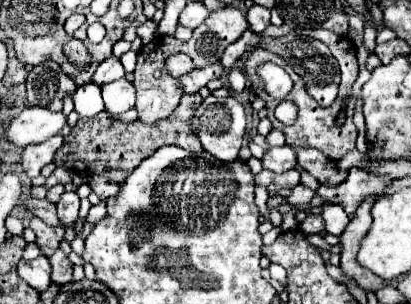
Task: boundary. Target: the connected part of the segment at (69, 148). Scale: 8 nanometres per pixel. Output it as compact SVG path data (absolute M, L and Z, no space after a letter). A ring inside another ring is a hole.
M183 94L179 106L173 110L171 116L155 122L155 124L143 124L141 120L135 122L121 122L115 120L107 110L99 112L93 118L79 118L77 124L71 128L69 138L63 138L63 148L55 152L55 166L61 166L65 170L75 170L77 174L101 174L115 182L125 182L125 178L155 150L167 144L177 144L185 148L191 154L201 154L203 146L199 144L199 138L193 130L193 116L195 108L203 102L201 94Z

